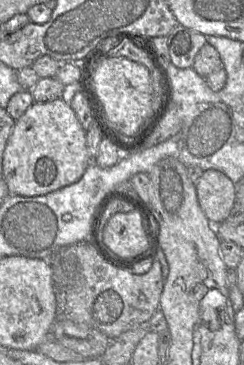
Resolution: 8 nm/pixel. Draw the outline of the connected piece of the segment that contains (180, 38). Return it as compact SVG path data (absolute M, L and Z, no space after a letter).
M177 24L167 36L171 62L178 68L193 66L198 51L207 43L206 35Z

